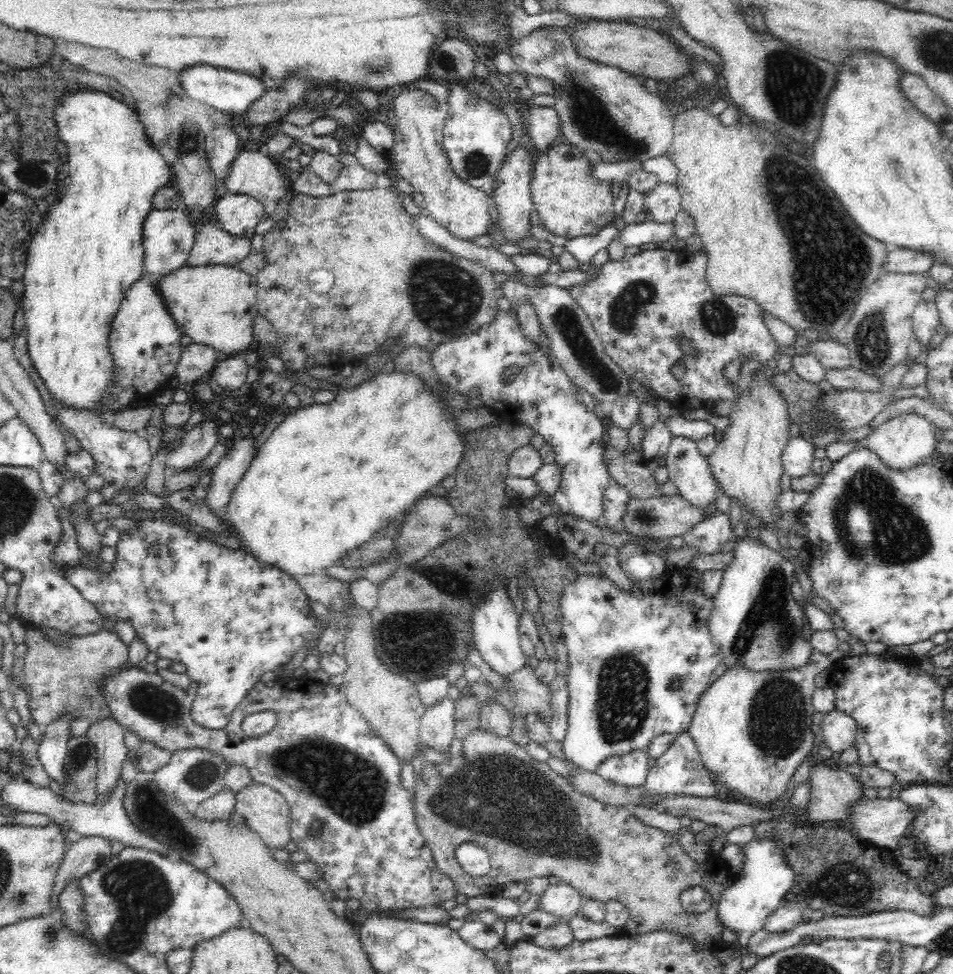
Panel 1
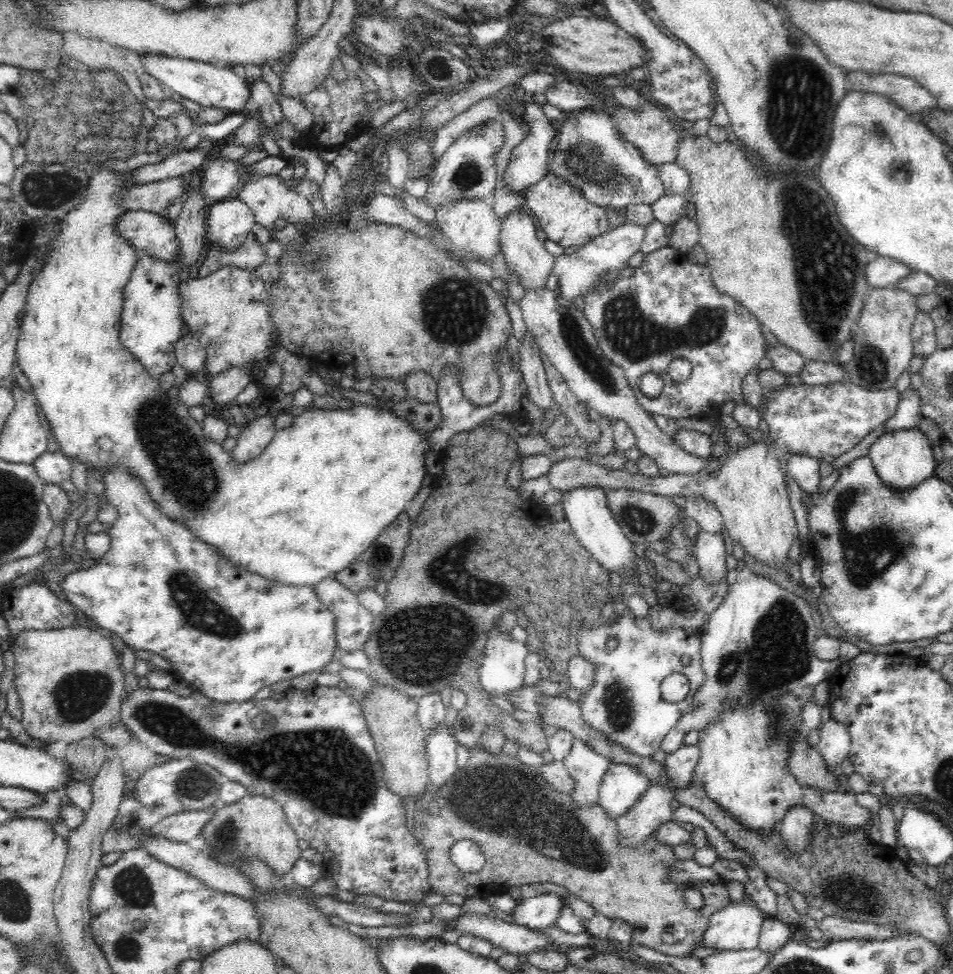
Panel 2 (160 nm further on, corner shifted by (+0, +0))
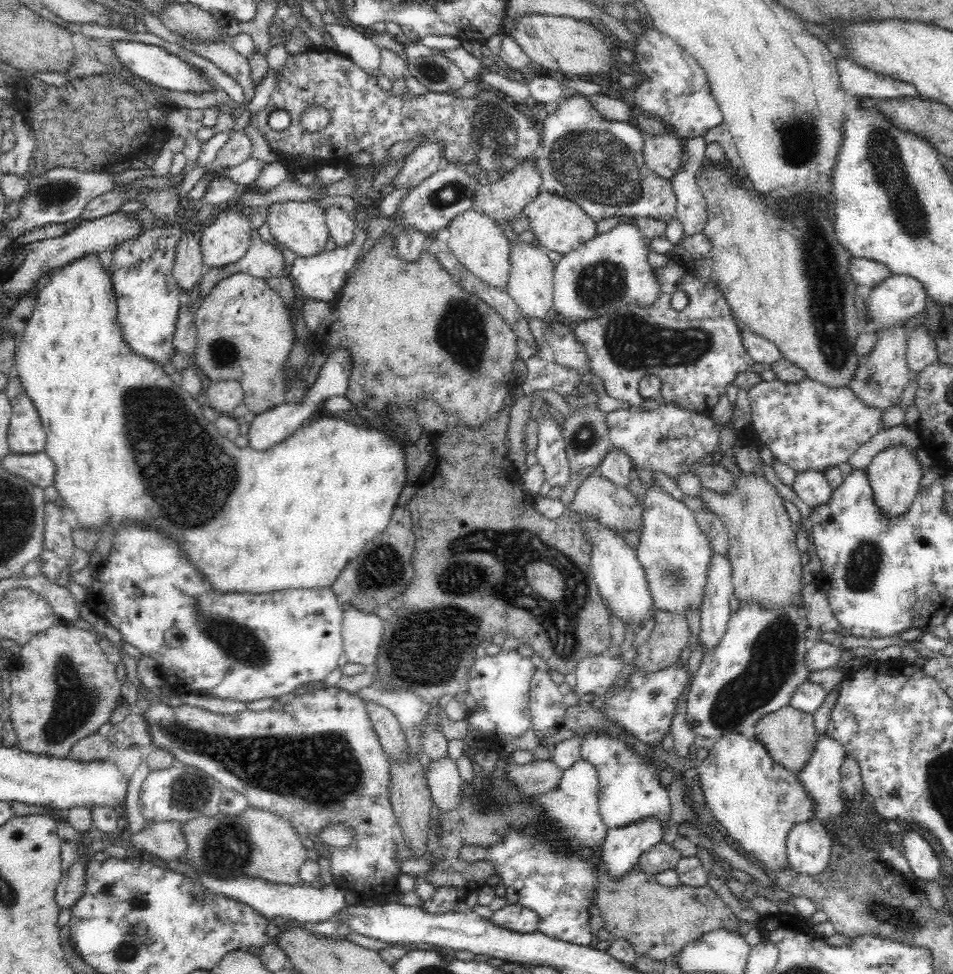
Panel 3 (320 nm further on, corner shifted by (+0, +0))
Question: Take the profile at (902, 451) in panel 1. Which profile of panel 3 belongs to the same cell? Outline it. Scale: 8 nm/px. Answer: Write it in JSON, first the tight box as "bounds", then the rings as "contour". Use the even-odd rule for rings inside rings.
{"bounds":[865,445,923,519],"contour":[[[903,445],[886,448],[872,460],[865,472],[873,493],[874,503],[886,519],[898,519],[910,511],[910,506],[922,489],[919,481],[923,476],[923,470],[914,454],[911,454]]]}

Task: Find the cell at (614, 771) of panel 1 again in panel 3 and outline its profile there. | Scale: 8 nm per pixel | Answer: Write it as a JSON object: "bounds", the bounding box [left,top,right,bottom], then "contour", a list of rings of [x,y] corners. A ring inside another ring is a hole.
{"bounds":[580,730,672,834],"contour":[[[588,730],[581,739],[580,756],[592,764],[598,773],[599,815],[608,829],[624,828],[644,819],[658,819],[662,834],[668,828],[672,807],[668,786],[660,783],[658,768],[649,756],[628,748],[625,742],[612,738],[603,730]]]}

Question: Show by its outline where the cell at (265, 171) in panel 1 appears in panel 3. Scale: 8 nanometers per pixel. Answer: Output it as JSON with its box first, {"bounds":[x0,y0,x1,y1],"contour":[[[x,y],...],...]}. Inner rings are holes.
{"bounds":[266,201,330,257],"contour":[[[306,201],[276,203],[267,207],[266,221],[274,237],[274,243],[291,250],[298,257],[311,257],[324,252],[330,232],[325,219],[325,211],[318,205]]]}

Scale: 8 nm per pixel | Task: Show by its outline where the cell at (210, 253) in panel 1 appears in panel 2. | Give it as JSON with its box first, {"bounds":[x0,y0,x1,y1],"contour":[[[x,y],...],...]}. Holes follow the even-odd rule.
{"bounds":[199,232,266,278],"contour":[[[252,232],[246,242],[237,251],[216,252],[214,247],[210,247],[207,257],[202,262],[199,269],[199,277],[206,278],[220,267],[235,266],[246,271],[255,271],[266,263],[265,247],[260,244],[255,234]]]}

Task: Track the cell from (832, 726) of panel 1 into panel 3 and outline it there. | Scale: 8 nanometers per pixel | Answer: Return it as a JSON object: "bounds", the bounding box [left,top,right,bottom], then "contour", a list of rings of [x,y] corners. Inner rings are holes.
{"bounds":[794,735,846,826],"contour":[[[828,735],[817,736],[816,746],[812,756],[806,760],[804,768],[800,772],[794,772],[798,781],[802,783],[804,791],[810,795],[812,801],[812,818],[824,826],[831,818],[838,816],[842,812],[844,801],[840,798],[840,771],[839,768],[844,760],[846,752],[838,741],[828,737]]]}

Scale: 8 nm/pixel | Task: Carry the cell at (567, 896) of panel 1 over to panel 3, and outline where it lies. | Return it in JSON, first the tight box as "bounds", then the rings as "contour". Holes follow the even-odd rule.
{"bounds":[490,905,539,935],"contour":[[[504,905],[494,912],[490,922],[497,928],[506,928],[508,931],[524,935],[536,932],[539,919],[534,912],[523,906]]]}

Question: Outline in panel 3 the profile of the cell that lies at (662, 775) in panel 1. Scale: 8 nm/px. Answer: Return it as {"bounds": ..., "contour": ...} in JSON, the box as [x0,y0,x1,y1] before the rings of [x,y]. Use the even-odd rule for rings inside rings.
{"bounds":[600,819,663,881],"contour":[[[644,819],[624,828],[608,829],[600,855],[604,869],[612,881],[622,880],[632,869],[636,869],[640,856],[648,848],[661,842],[660,838],[663,834],[660,828],[661,824],[658,823],[658,819]]]}

